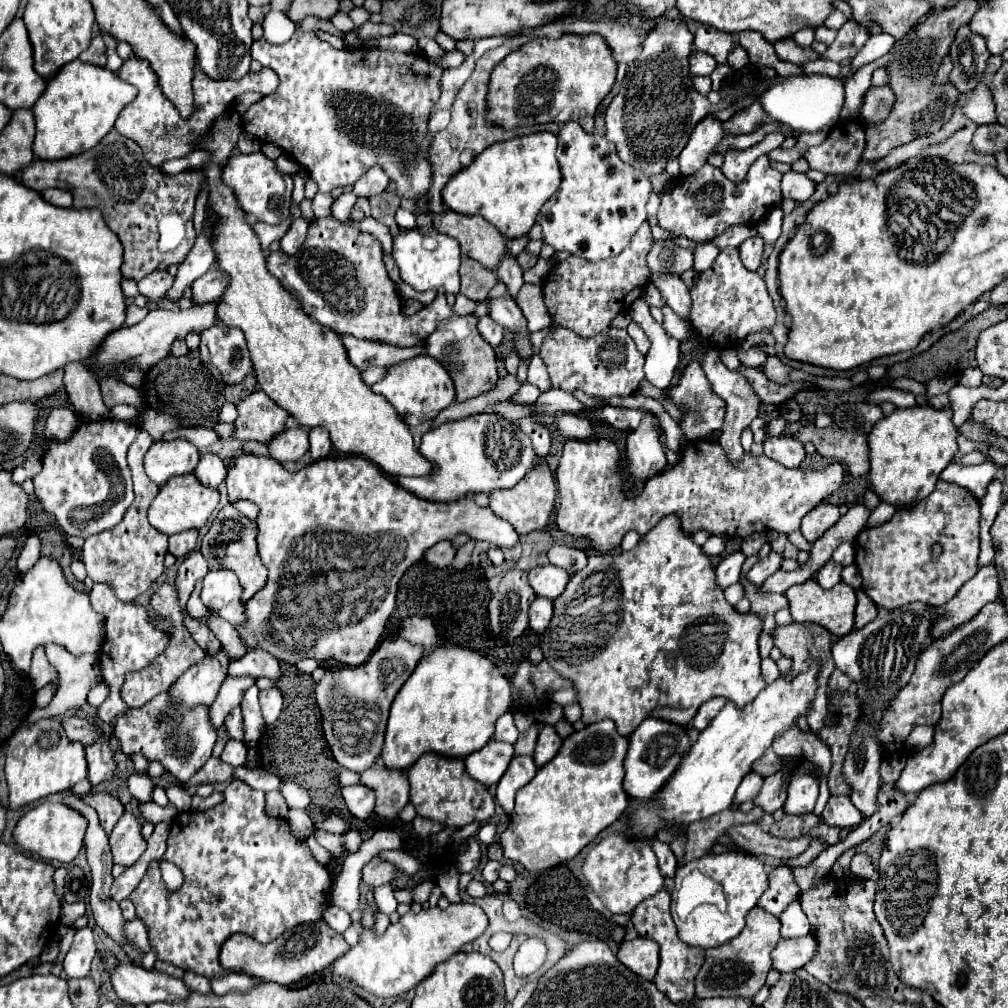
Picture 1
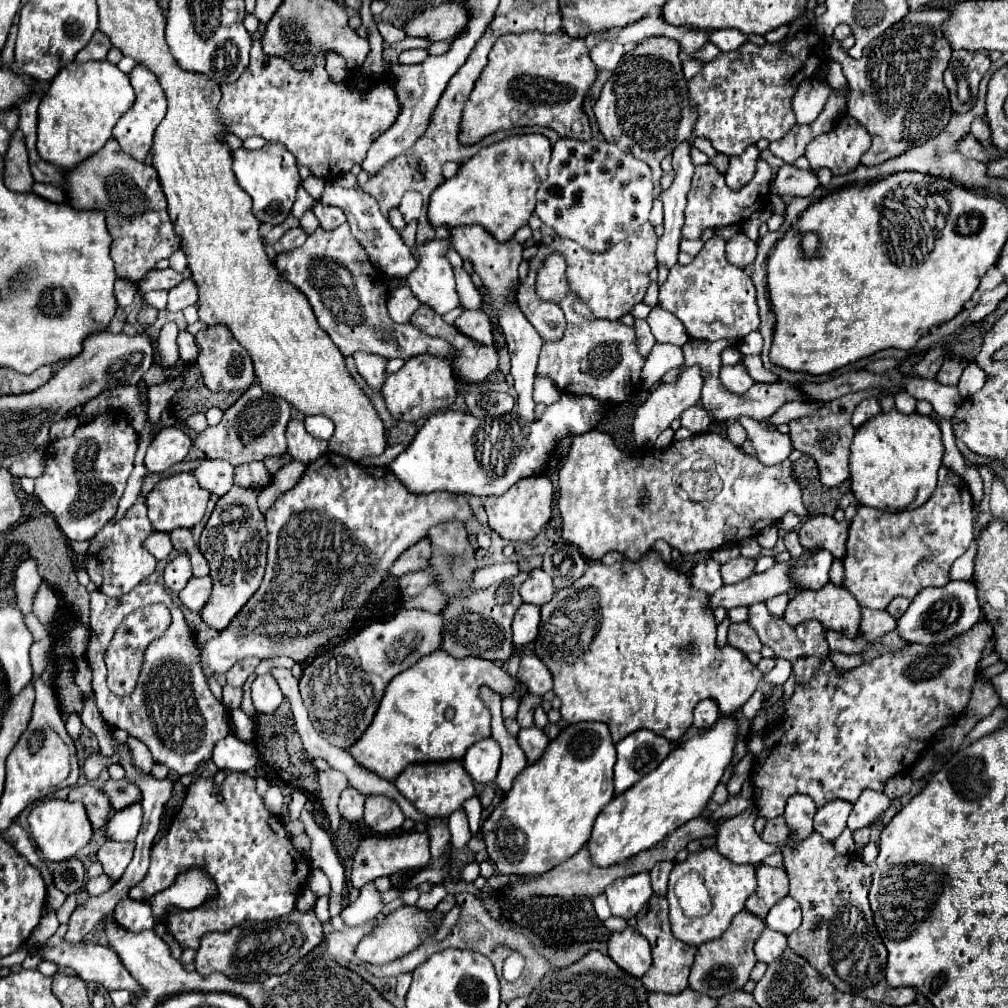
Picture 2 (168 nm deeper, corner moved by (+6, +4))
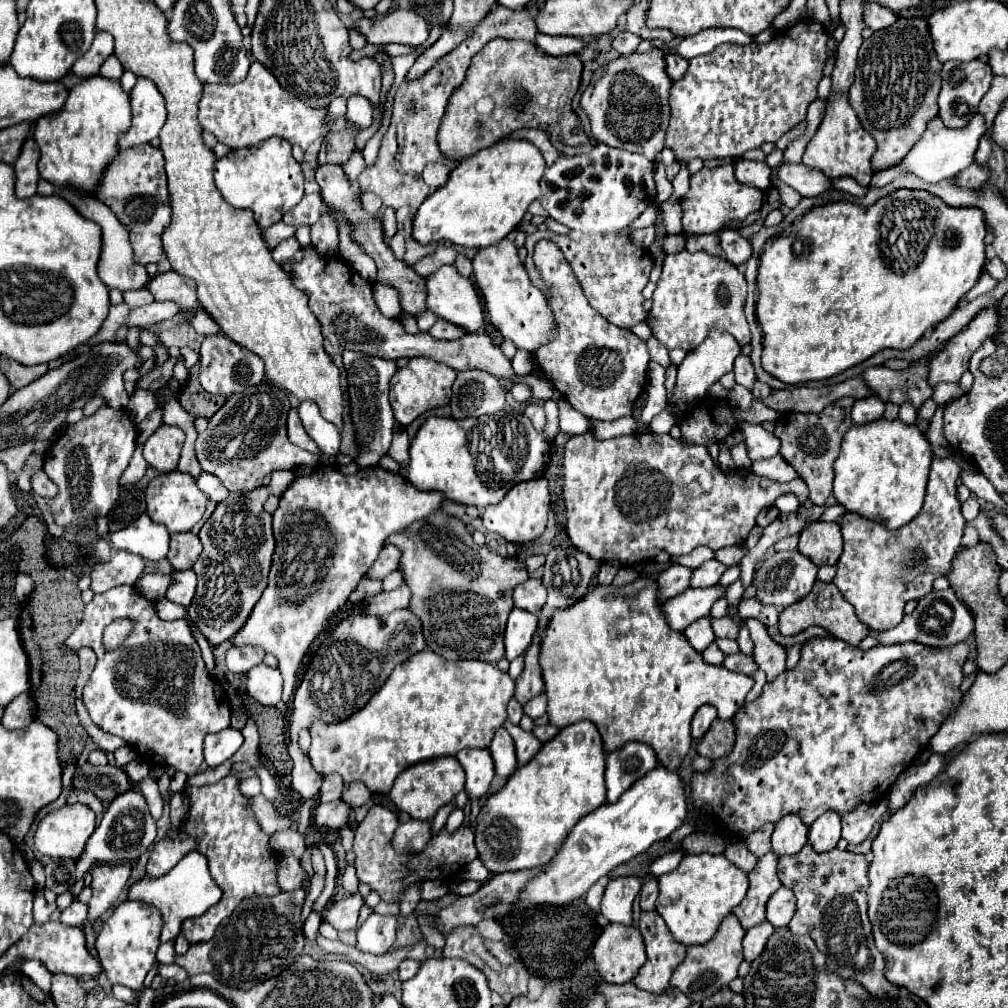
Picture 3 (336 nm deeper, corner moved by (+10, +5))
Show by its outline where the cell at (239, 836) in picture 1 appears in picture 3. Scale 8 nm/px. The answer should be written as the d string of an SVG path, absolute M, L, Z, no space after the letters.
M228 775L214 785L186 787L186 795L190 797L192 807L182 831L174 839L166 837L154 843L146 873L152 877L168 873L168 869L172 869L178 863L178 859L182 859L188 851L200 851L208 857L210 873L222 889L222 899L204 915L184 921L182 935L194 945L212 939L220 921L228 917L242 899L250 899L254 895L274 897L280 893L280 889L276 885L278 855L270 849L270 837L260 829L258 821L254 819L254 813L248 807L248 799L240 793L238 779L234 775Z

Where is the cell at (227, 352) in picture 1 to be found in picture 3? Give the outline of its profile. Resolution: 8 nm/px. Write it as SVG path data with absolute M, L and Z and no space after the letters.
M210 335L204 339L200 349L200 385L208 393L232 395L240 393L250 385L258 385L264 377L264 363L252 351L240 347L224 335Z

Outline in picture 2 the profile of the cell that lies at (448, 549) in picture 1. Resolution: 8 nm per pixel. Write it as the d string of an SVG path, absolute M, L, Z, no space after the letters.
M422 538L418 544L414 544L410 550L406 550L396 564L392 566L394 576L404 576L408 572L418 572L426 570L430 566L430 554L432 554L432 544L428 538Z

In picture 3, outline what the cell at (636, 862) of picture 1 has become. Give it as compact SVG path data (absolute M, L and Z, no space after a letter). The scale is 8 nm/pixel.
M616 877L608 883L606 893L602 897L602 915L610 923L632 925L632 907L634 899L640 893L642 881L640 877Z

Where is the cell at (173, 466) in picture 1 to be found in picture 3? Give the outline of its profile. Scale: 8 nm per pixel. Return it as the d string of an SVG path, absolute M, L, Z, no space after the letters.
M160 425L144 445L144 459L156 471L174 471L180 459L186 433L174 425Z

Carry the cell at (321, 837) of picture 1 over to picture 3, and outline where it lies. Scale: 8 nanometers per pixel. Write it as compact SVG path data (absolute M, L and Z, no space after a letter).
M264 795L252 797L252 799L250 799L250 807L252 807L252 811L254 811L254 817L256 817L260 829L262 829L264 833L268 833L268 835L272 835L272 833L276 833L276 831L280 831L280 829L288 829L288 827L292 825L290 817L280 815L280 813L274 809L274 805L272 805Z

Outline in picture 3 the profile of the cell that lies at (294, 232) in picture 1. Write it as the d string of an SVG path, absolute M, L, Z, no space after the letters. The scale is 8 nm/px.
M290 237L290 239L282 241L282 243L274 249L274 261L280 263L280 265L284 265L284 263L288 263L288 261L294 259L296 251L300 251L300 243L296 241L296 237Z

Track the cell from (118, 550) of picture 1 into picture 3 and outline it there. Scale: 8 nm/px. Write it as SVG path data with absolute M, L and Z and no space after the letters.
M116 551L110 563L100 565L92 571L90 589L94 593L104 593L118 585L134 585L142 577L142 571L144 571L144 559L140 555L128 551Z

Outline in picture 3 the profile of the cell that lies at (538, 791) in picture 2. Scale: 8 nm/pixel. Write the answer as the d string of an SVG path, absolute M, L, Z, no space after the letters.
M578 721L574 725L568 725L566 729L560 729L560 733L544 743L530 763L518 767L514 775L510 775L508 783L500 791L492 793L480 809L480 815L476 819L476 849L482 863L494 875L546 865L556 855L570 829L584 815L606 803L604 761L606 753L602 749L602 739L594 723Z

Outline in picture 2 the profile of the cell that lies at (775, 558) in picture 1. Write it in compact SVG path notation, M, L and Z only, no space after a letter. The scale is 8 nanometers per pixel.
M744 556L722 564L724 584L736 584L750 578L754 574L754 564L756 564L756 558L744 558Z

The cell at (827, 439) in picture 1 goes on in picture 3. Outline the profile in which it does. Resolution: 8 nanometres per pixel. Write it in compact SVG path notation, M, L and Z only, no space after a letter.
M844 397L830 407L826 407L820 413L782 413L776 421L774 435L780 439L780 455L784 457L786 463L790 463L798 477L804 479L804 483L810 489L810 501L814 505L826 505L826 499L832 495L832 479L834 479L834 469L832 463L836 461L840 453L840 443L844 433L852 425L852 411L854 397Z

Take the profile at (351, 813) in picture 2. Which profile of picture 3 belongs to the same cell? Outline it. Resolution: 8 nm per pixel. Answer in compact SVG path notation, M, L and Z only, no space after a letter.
M342 799L332 801L332 803L320 803L314 809L314 817L312 817L312 827L320 829L320 827L330 827L330 829L338 829L344 823L348 823L350 817L350 805L346 805Z

